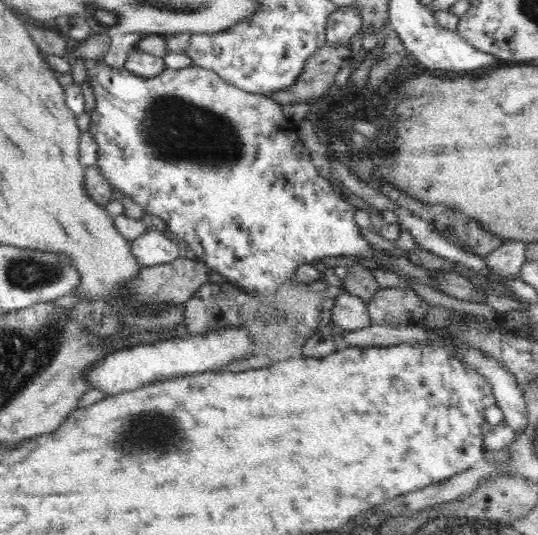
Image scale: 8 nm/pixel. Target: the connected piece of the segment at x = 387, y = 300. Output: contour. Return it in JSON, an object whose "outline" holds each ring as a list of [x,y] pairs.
{"outline":[[[410,286],[380,288],[367,307],[371,324],[394,327],[417,324],[432,309]]]}

